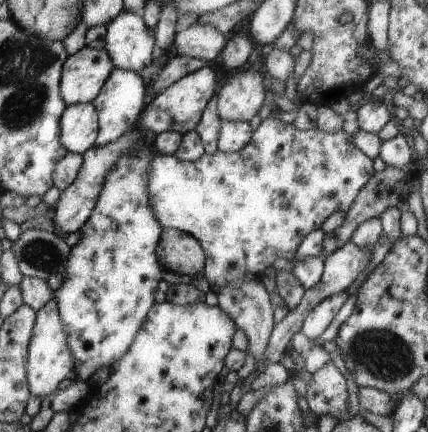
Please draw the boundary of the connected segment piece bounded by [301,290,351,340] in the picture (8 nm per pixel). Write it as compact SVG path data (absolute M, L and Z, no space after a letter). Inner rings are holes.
M346 290L333 294L322 300L318 306L315 306L314 310L306 316L304 324L302 324L301 331L304 336L308 336L310 340L319 340L320 335L328 328L330 322L334 320L334 316L338 314L338 310L342 308L350 293L351 290Z

